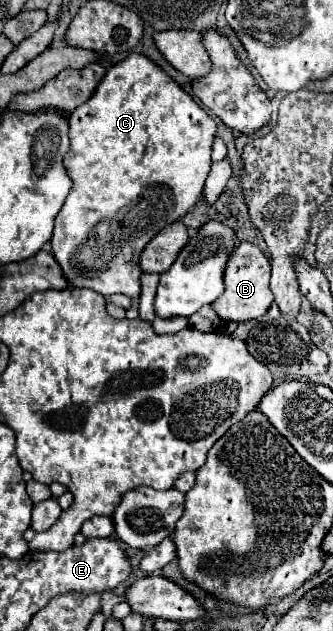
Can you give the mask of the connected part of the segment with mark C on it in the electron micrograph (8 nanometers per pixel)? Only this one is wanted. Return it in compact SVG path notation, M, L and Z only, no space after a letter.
M129 55L127 59L115 63L103 77L103 81L99 83L97 91L93 93L93 97L83 103L81 107L77 107L71 115L69 115L69 151L63 157L63 165L67 175L73 179L73 187L65 199L65 205L61 209L61 213L55 219L55 231L51 237L51 253L57 259L63 277L67 279L67 283L71 287L77 289L93 289L97 293L101 293L103 297L115 295L115 293L123 293L129 295L133 299L133 307L129 309L127 317L135 317L137 315L137 307L139 307L139 293L141 293L141 267L139 267L139 255L145 249L145 245L153 239L153 235L157 235L163 227L167 227L169 223L177 221L179 217L183 217L191 207L195 207L197 199L201 197L205 179L209 175L209 167L211 167L211 145L215 139L215 131L217 131L217 123L191 99L191 95L187 95L167 73L163 73L161 69L157 69L147 57L143 55Z

